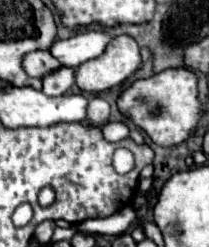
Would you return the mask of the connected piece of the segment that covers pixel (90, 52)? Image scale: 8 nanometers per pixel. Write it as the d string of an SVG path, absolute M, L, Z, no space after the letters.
M92 29L92 31L84 31L78 33L70 39L64 41L56 41L50 47L50 53L66 67L76 69L78 65L82 65L84 61L96 59L98 55L102 55L102 51L106 49L106 45L110 43L110 35L100 31L100 29Z

